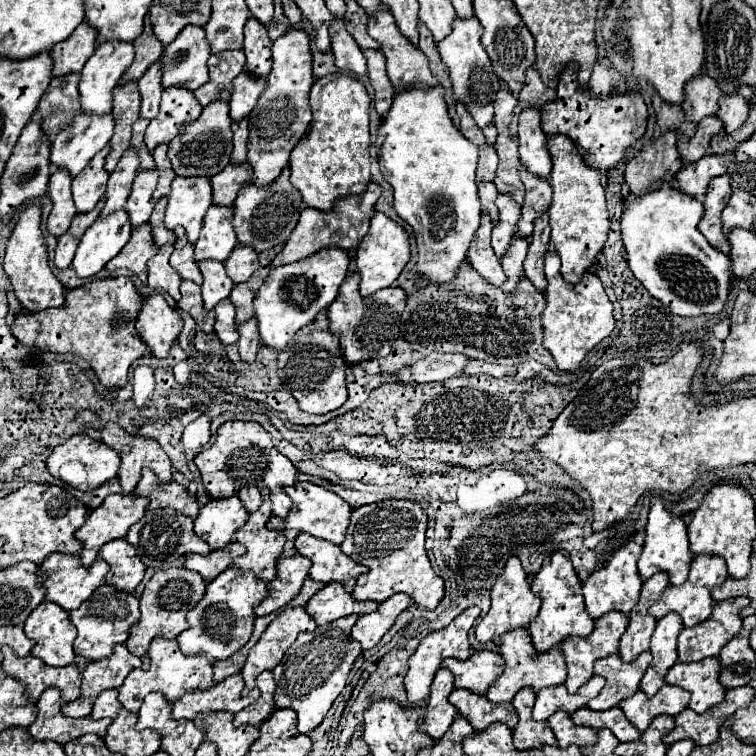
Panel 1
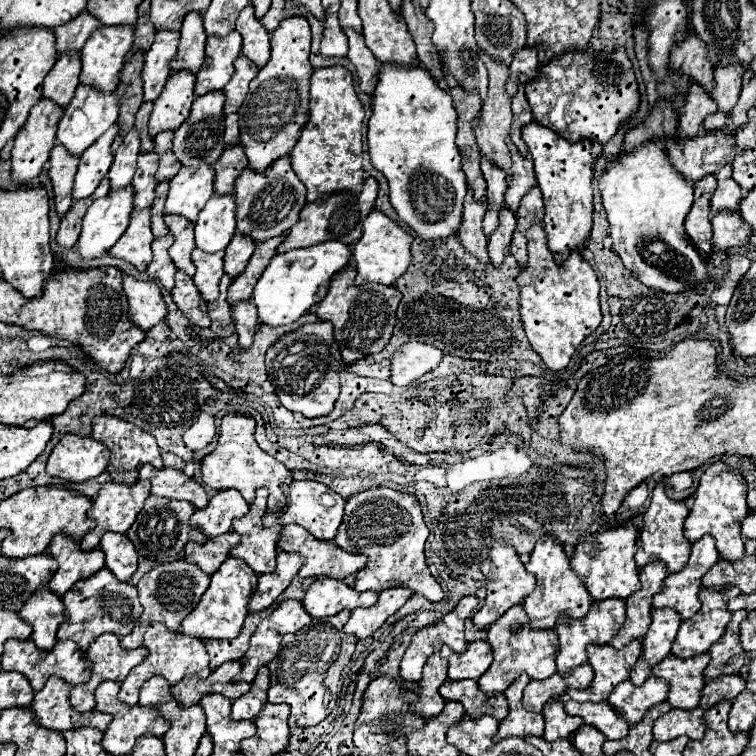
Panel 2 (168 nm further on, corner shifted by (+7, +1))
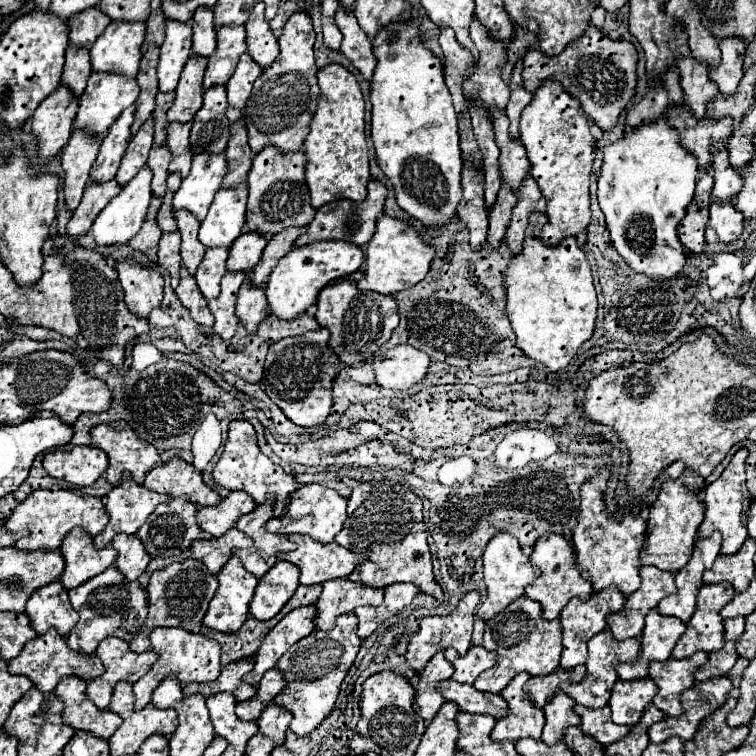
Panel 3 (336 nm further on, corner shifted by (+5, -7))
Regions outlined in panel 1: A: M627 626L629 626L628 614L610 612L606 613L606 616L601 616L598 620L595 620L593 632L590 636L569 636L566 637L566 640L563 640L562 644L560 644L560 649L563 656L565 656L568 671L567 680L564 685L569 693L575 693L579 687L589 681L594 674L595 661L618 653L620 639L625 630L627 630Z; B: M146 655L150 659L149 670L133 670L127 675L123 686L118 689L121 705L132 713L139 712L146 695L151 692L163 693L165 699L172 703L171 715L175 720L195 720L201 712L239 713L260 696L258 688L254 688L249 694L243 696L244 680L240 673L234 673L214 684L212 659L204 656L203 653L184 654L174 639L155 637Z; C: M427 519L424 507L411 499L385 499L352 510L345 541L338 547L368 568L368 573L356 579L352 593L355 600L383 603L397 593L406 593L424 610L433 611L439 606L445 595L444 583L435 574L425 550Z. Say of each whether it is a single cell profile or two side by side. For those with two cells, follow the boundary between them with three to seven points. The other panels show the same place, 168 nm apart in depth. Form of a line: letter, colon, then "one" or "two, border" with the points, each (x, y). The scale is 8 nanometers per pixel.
A: one
B: two, border (213, 683), (210, 688), (198, 688), (185, 692), (172, 704)
C: one

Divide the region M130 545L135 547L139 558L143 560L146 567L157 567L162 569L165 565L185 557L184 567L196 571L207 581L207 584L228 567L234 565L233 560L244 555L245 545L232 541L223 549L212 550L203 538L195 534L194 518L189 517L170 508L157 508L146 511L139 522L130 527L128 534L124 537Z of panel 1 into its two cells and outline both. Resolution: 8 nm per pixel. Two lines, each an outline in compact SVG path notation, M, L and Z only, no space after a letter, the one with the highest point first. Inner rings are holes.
M159 507L153 511L147 510L140 521L130 527L124 539L135 547L139 558L143 560L146 567L160 569L177 561L177 559L181 559L183 555L188 553L207 555L212 551L209 544L195 534L194 518L170 508Z
M232 541L223 549L212 550L207 555L188 553L184 555L184 567L199 573L208 584L220 573L223 573L225 569L232 567L234 565L233 560L244 555L245 550L245 545Z

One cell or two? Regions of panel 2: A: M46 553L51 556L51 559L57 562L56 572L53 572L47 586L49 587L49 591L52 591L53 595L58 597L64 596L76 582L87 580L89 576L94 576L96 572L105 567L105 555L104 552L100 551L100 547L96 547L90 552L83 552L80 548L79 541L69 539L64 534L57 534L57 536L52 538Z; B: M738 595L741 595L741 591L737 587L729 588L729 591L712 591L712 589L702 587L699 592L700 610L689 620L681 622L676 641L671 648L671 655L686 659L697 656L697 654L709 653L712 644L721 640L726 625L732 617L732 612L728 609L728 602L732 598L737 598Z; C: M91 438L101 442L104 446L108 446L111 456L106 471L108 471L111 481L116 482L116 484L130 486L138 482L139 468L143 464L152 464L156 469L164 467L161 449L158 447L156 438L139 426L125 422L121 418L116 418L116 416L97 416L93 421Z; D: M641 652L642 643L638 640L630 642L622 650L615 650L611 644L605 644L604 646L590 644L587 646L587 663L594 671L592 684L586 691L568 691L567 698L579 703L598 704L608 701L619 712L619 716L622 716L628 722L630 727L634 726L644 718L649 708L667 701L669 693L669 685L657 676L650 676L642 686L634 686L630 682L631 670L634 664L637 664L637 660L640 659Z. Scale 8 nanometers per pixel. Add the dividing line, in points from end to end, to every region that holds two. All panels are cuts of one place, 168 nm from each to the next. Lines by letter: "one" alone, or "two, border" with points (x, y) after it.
A: one
B: one
C: one
D: two, border (628, 679), (621, 681), (609, 693), (607, 700)

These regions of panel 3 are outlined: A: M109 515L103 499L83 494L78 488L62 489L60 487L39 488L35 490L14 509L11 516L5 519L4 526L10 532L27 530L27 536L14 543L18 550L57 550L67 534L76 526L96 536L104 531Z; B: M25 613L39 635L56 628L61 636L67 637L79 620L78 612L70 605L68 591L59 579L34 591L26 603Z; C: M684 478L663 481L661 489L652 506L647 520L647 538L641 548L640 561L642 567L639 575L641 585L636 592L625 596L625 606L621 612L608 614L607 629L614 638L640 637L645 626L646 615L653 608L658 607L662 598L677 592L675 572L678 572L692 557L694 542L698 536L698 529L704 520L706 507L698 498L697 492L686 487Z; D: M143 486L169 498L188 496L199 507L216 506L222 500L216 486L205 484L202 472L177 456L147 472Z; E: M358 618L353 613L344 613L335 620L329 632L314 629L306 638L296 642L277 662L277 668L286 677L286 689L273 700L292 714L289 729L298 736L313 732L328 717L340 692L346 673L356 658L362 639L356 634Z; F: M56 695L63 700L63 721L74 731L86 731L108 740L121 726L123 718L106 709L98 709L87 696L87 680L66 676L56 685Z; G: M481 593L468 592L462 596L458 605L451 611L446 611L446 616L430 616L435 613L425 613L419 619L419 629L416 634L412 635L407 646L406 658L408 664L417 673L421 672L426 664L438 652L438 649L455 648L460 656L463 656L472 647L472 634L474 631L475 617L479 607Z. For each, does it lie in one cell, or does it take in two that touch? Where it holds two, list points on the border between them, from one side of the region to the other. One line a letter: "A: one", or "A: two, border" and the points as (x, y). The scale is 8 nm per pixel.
A: one
B: one
C: two, border (643, 565), (648, 564), (674, 573)
D: one
E: one
F: one
G: one

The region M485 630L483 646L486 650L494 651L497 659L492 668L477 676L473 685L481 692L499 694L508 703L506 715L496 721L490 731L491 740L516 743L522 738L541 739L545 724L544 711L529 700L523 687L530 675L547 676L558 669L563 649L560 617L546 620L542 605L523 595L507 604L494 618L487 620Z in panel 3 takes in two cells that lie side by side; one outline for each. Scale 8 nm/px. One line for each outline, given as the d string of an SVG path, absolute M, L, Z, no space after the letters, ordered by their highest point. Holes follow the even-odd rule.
M519 596L511 601L494 618L486 621L483 646L497 655L492 668L482 672L473 682L476 690L490 694L499 694L519 672L532 676L547 676L560 665L563 649L563 633L560 617L546 620L542 605L528 596Z
M519 672L500 692L500 697L508 703L508 710L503 718L495 722L490 731L491 740L516 743L522 738L541 739L545 715L543 709L530 701L523 690L528 679L530 675L527 672Z

